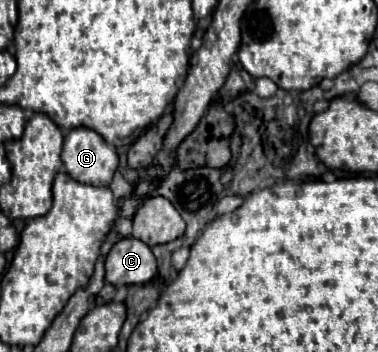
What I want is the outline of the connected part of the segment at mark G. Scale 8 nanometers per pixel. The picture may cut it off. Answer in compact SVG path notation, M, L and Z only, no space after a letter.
M74 128L64 138L62 162L76 182L108 186L116 172L118 156L98 132L90 128Z

